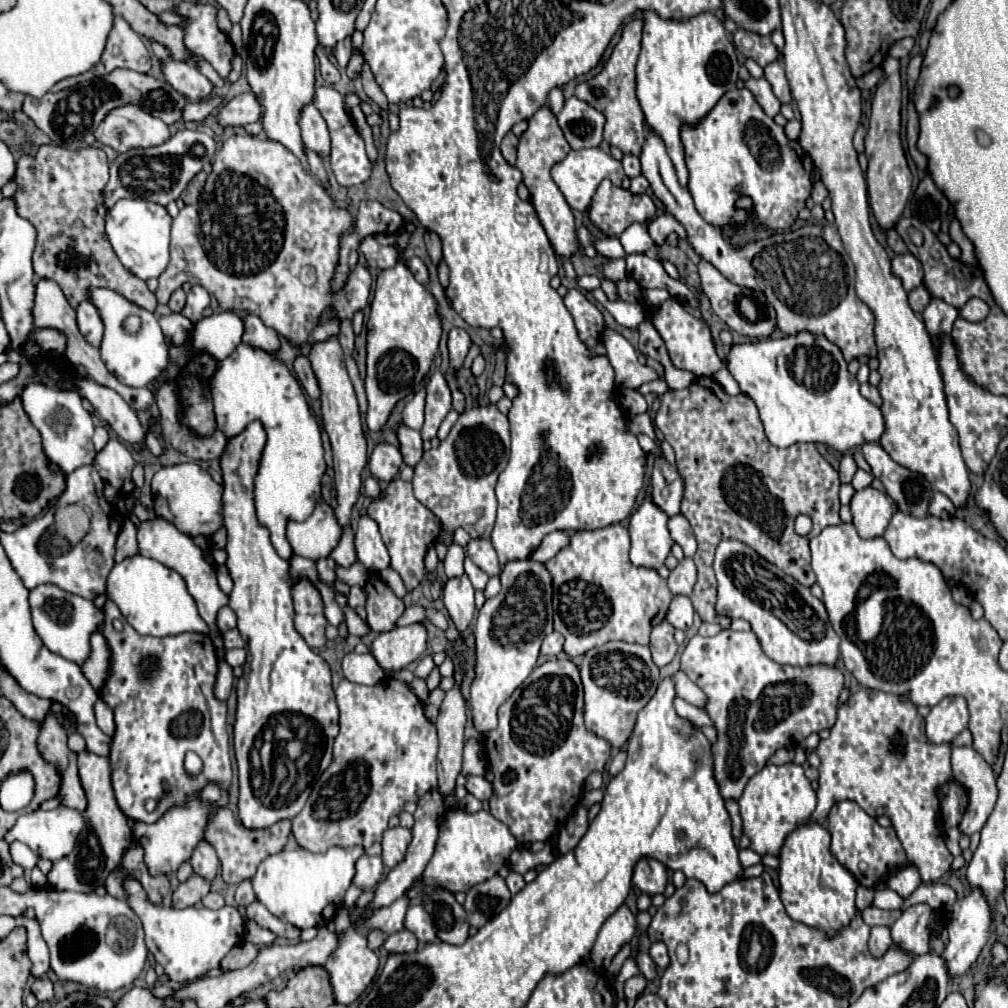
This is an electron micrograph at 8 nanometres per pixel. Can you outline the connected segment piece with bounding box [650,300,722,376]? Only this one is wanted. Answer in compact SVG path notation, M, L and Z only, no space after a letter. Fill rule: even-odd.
M666 300L664 304L658 306L658 310L652 312L650 322L654 324L658 334L662 336L662 340L668 348L670 360L676 368L688 370L696 376L714 376L722 368L722 360L716 354L716 346L714 346L714 338L712 338L710 328L702 320L698 320L690 312L686 312L680 302Z

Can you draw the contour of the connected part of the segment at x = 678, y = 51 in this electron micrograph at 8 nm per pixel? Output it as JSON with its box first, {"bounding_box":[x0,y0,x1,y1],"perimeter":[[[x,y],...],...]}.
{"bounding_box":[636,10,738,186],"perimeter":[[[644,10],[642,54],[636,66],[636,94],[646,116],[648,128],[662,136],[668,156],[674,162],[682,186],[688,182],[680,126],[704,118],[724,92],[734,90],[738,80],[738,58],[732,40],[714,12],[702,12],[686,20],[664,20],[652,10]]]}

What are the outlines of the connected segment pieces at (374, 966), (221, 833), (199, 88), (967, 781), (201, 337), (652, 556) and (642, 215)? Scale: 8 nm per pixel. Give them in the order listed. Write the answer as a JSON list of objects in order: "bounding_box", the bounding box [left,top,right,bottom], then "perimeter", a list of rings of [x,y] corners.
[{"bounding_box":[324,908,379,1004],"perimeter":[[[340,908],[334,918],[328,922],[328,928],[332,928],[338,936],[340,936],[340,948],[328,958],[328,962],[324,964],[324,968],[330,974],[330,984],[332,984],[332,992],[334,992],[334,1000],[338,1004],[352,1004],[364,990],[366,986],[372,982],[376,970],[379,968],[379,958],[374,951],[368,948],[366,944],[366,936],[358,930],[352,928],[350,922],[350,912],[346,908]]]},{"bounding_box":[204,808,290,884],"perimeter":[[[228,808],[214,810],[204,828],[204,840],[208,840],[216,848],[222,864],[222,878],[226,884],[240,884],[242,880],[252,878],[256,874],[258,864],[264,858],[284,848],[288,834],[290,834],[290,820],[280,820],[266,830],[246,830],[242,824],[234,820],[234,814]]]},{"bounding_box":[162,56,212,100],"perimeter":[[[168,56],[162,60],[162,72],[166,76],[166,82],[188,100],[204,100],[212,94],[212,82],[190,62],[174,60]]]},{"bounding_box":[952,746,996,834],"perimeter":[[[970,746],[952,748],[954,780],[966,788],[968,808],[960,822],[964,834],[980,832],[996,804],[996,778],[986,760]]]},{"bounding_box":[192,312,244,360],"perimeter":[[[220,312],[208,318],[202,318],[194,326],[192,344],[210,354],[216,360],[224,360],[240,342],[244,334],[244,322],[234,312]]]},{"bounding_box":[630,486,674,570],"perimeter":[[[648,486],[644,502],[630,518],[630,560],[634,566],[658,570],[664,566],[674,540],[668,532],[668,516],[652,502],[652,486]]]},{"bounding_box":[588,180,656,238],"perimeter":[[[602,180],[592,206],[588,210],[592,226],[596,226],[608,238],[620,238],[622,232],[634,224],[648,224],[656,214],[654,200],[644,194],[632,194],[628,188],[614,186],[610,180]]]}]

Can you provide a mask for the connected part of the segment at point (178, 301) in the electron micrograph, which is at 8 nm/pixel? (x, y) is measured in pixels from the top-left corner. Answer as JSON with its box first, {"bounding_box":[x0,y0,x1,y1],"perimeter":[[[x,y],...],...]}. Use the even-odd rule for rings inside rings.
{"bounding_box":[168,288,186,312],"perimeter":[[[180,288],[180,290],[176,290],[176,292],[172,294],[172,298],[170,298],[168,306],[170,306],[170,310],[172,310],[172,312],[182,312],[182,310],[184,310],[184,306],[186,306],[186,294],[184,294],[184,290],[182,290],[182,288]]]}

